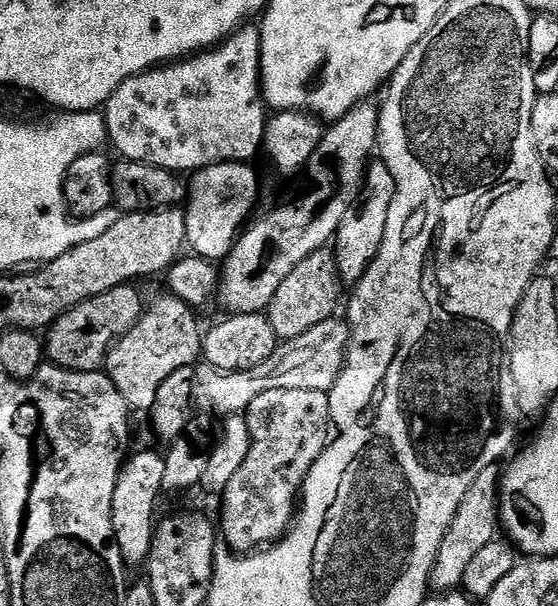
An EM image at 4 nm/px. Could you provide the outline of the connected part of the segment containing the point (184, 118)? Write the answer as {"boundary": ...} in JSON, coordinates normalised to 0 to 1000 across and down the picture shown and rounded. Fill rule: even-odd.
{"boundary":[[[448,45],[425,46],[380,79],[222,134],[186,173],[190,221],[210,256],[321,287],[346,287],[382,271],[453,266],[470,249],[480,178],[470,155],[470,54]]]}

